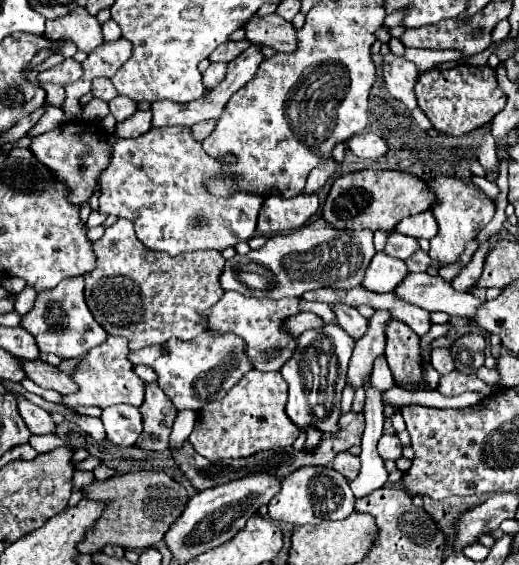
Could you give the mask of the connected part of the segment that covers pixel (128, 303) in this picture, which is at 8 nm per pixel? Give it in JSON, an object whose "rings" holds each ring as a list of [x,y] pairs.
{"rings":[[[117,219],[115,225],[105,229],[105,235],[95,243],[95,257],[97,267],[91,273],[85,273],[85,301],[97,319],[97,323],[109,335],[127,337],[129,349],[143,349],[149,345],[165,343],[171,337],[177,339],[193,339],[195,335],[205,331],[205,317],[201,315],[207,311],[219,297],[223,297],[223,289],[219,285],[219,275],[223,271],[225,259],[219,251],[197,251],[197,253],[181,253],[171,257],[167,253],[145,249],[139,239],[135,237],[135,229],[131,221]]]}

